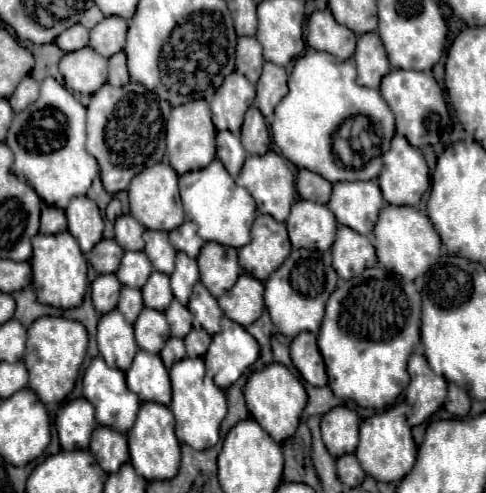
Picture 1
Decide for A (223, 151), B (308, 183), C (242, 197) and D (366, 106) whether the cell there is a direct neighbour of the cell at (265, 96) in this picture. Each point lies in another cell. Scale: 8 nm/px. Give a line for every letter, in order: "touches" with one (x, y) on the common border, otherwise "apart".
A: apart
B: apart
C: apart
D: touches (281, 99)

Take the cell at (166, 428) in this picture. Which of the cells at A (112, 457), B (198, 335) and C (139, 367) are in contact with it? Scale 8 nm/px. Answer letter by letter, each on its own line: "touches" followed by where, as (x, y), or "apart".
A: touches (128, 447)
B: apart
C: touches (155, 402)

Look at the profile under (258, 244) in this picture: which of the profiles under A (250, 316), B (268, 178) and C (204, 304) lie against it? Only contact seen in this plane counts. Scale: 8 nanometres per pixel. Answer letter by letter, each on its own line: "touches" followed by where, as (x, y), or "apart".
A: touches (253, 276)
B: touches (271, 216)
C: apart

